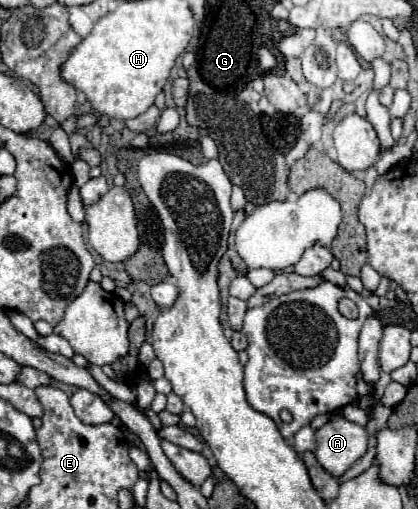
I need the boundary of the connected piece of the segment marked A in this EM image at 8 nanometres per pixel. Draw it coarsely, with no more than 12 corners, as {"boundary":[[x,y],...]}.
{"boundary":[[333,416],[315,432],[319,464],[339,478],[365,452],[369,434]]}

